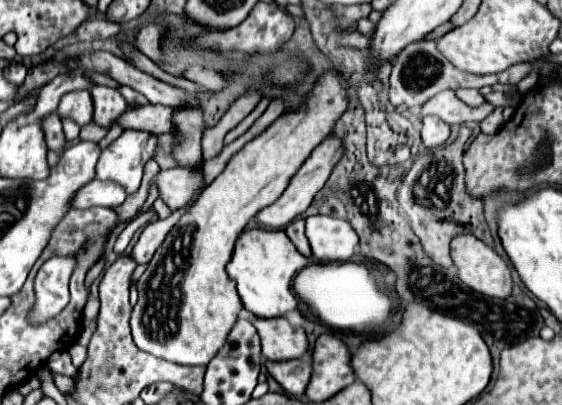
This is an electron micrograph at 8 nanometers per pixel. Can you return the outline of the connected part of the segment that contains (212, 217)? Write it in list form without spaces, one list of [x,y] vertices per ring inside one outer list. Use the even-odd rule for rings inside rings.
[[[326,71],[312,89],[308,103],[284,113],[268,131],[246,143],[224,173],[202,191],[192,209],[180,217],[138,279],[140,297],[130,327],[134,343],[142,351],[180,365],[208,365],[218,353],[242,309],[236,283],[226,273],[236,239],[260,209],[272,205],[284,193],[292,175],[312,149],[328,137],[346,105],[340,71]]]

